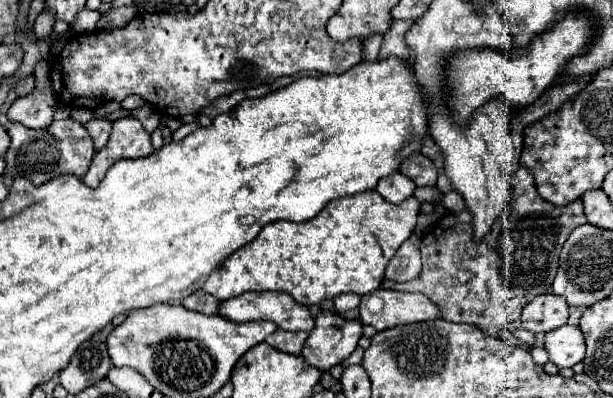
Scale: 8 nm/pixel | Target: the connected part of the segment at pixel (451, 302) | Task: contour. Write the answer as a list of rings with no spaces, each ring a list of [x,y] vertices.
[[[521,167],[511,175],[511,191],[511,205],[503,217],[493,223],[489,235],[479,241],[473,239],[473,215],[469,215],[469,211],[447,213],[433,233],[427,233],[421,241],[421,273],[407,283],[383,281],[383,287],[423,293],[441,307],[447,321],[469,323],[489,337],[501,339],[501,333],[521,317],[523,307],[537,295],[549,291],[557,273],[563,243],[575,227],[587,223],[581,199],[565,207],[555,207],[541,199],[527,167]]]

